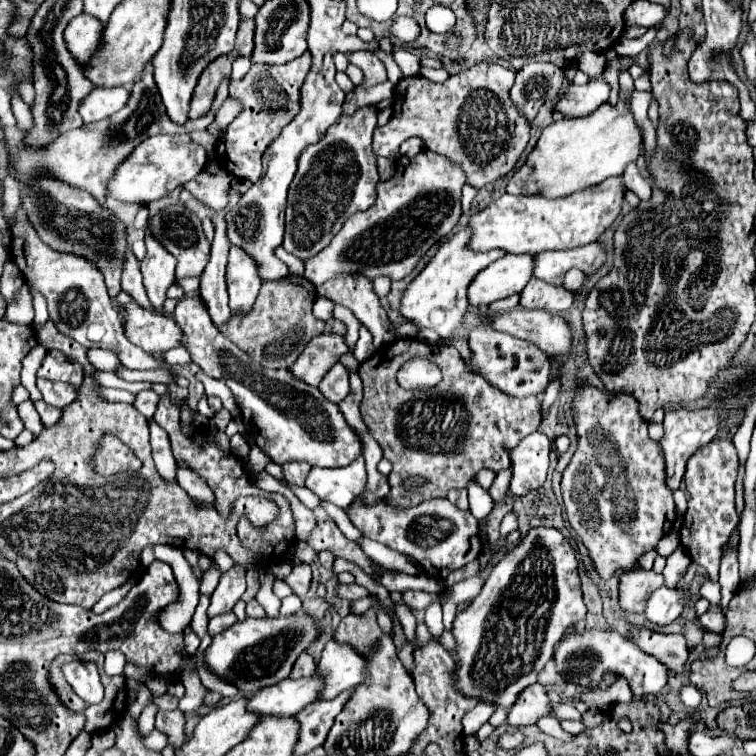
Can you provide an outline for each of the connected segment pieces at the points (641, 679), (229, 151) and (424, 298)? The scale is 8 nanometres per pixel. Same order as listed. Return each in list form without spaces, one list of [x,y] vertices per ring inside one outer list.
[[[586,631],[584,635],[562,637],[560,647],[554,653],[554,661],[562,677],[580,687],[596,687],[602,681],[602,673],[606,671],[616,671],[618,675],[624,675],[630,683],[634,697],[656,695],[668,683],[668,669],[656,657],[650,657],[636,643],[616,631]]]
[[[310,51],[302,53],[298,59],[286,65],[252,65],[244,79],[232,81],[232,97],[236,97],[244,109],[222,133],[216,153],[218,163],[238,179],[248,179],[256,183],[262,175],[262,153],[278,137],[278,133],[298,115],[300,109],[300,89],[310,71],[312,57]]]
[[[466,225],[464,229],[456,231],[450,239],[446,239],[434,259],[422,269],[422,273],[408,285],[404,297],[402,297],[402,315],[416,321],[420,329],[430,327],[438,331],[438,335],[446,341],[454,329],[462,329],[462,317],[466,315],[468,309],[468,287],[470,281],[474,281],[476,273],[486,269],[492,261],[504,257],[502,249],[486,251],[486,253],[474,253],[466,241],[470,241],[470,227]]]

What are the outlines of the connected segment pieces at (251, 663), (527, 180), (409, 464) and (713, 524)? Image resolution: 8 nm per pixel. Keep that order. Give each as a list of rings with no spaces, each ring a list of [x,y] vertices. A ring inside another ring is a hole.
[[[298,611],[292,617],[264,617],[264,619],[246,619],[236,621],[232,627],[212,637],[210,647],[204,651],[206,667],[220,679],[236,685],[248,695],[258,689],[270,687],[288,677],[296,657],[310,647],[318,635],[318,623]]]
[[[624,69],[618,81],[620,81],[620,99],[616,105],[604,103],[586,117],[562,119],[544,129],[536,147],[528,155],[526,165],[522,165],[508,181],[506,193],[510,195],[540,193],[544,197],[566,197],[570,193],[598,185],[606,177],[622,175],[624,169],[640,157],[644,135],[638,123],[634,121],[628,103],[634,91],[634,80]]]
[[[396,339],[366,359],[358,375],[364,383],[362,419],[382,447],[384,457],[392,461],[392,473],[388,475],[392,489],[386,501],[396,507],[446,497],[450,489],[466,487],[468,479],[484,467],[498,473],[510,465],[510,449],[540,425],[540,402],[536,396],[518,399],[498,393],[482,377],[468,375],[458,351],[446,343],[428,345],[418,339]],[[412,357],[426,357],[442,369],[444,379],[438,387],[422,393],[398,387],[396,373]],[[410,477],[422,477],[426,483],[408,491],[404,481]]]
[[[714,439],[702,449],[698,449],[686,465],[686,491],[690,493],[688,499],[688,511],[684,517],[684,525],[680,531],[680,541],[692,555],[692,561],[702,565],[710,579],[718,579],[718,567],[720,567],[720,547],[726,543],[726,539],[732,535],[732,531],[738,525],[738,513],[736,513],[736,477],[738,477],[738,453],[730,439]]]

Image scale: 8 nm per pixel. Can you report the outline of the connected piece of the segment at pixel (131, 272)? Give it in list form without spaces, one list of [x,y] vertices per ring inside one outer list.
[[[126,247],[126,261],[124,261],[124,269],[122,269],[122,289],[126,293],[130,293],[138,305],[142,305],[144,309],[154,311],[146,291],[144,291],[144,285],[142,285],[138,259],[134,257],[130,247]]]

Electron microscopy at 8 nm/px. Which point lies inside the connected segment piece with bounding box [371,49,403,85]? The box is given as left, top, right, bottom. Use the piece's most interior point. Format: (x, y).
(394, 73)

